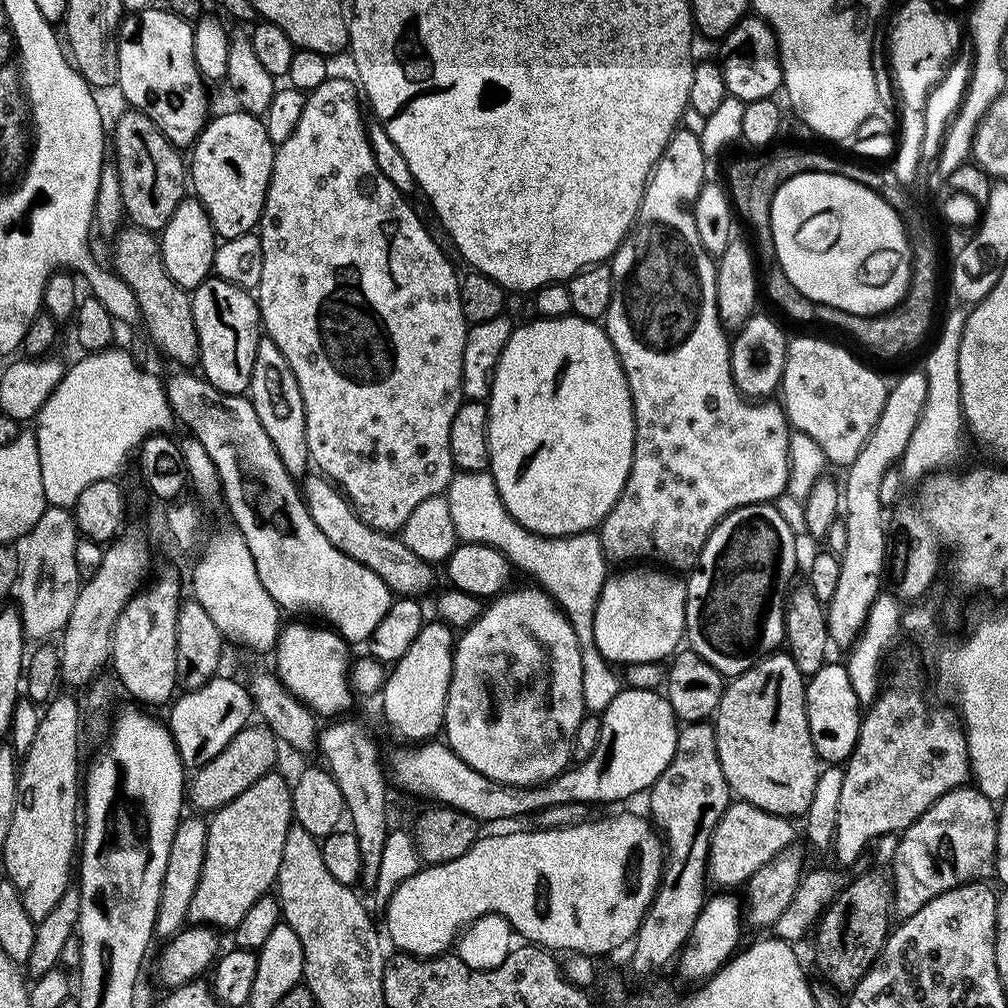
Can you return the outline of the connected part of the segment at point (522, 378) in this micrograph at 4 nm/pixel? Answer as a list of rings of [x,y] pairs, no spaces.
[[[570,315],[563,316],[562,318],[554,318],[553,320],[546,320],[543,318],[532,318],[529,324],[513,327],[510,338],[506,342],[506,350],[502,350],[502,358],[498,362],[498,370],[494,374],[494,382],[492,383],[492,393],[488,395],[488,453],[490,454],[490,462],[488,463],[490,474],[494,478],[494,482],[498,486],[498,494],[500,500],[506,506],[508,513],[514,517],[519,524],[526,526],[526,530],[537,532],[539,536],[573,536],[579,532],[593,531],[603,520],[604,515],[612,510],[615,506],[616,500],[622,494],[622,490],[626,486],[626,478],[632,469],[632,455],[634,454],[634,446],[636,445],[636,423],[634,422],[634,414],[632,413],[632,395],[628,389],[626,382],[626,374],[620,365],[618,354],[614,350],[614,346],[610,342],[607,331],[595,320],[584,320],[581,316]]]

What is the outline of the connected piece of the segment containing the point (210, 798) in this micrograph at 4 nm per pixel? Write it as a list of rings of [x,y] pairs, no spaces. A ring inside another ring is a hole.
[[[256,722],[244,728],[210,762],[206,762],[202,767],[195,769],[191,773],[186,784],[186,800],[193,809],[204,814],[211,814],[216,809],[229,804],[242,790],[250,790],[250,786],[260,776],[273,771],[276,765],[276,747],[278,741],[272,729],[263,723]],[[256,724],[256,725],[255,725]],[[201,808],[201,809],[200,809]]]

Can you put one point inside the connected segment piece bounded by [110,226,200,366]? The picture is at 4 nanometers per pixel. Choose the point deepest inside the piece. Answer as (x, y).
(166, 309)

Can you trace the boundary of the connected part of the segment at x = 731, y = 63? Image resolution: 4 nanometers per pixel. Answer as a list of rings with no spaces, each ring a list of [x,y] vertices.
[[[749,14],[730,30],[730,34],[722,41],[724,47],[724,81],[731,99],[740,100],[744,104],[758,102],[775,97],[783,87],[783,72],[780,66],[776,35],[767,24],[755,14]]]

